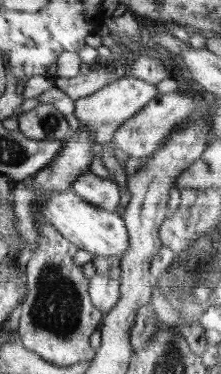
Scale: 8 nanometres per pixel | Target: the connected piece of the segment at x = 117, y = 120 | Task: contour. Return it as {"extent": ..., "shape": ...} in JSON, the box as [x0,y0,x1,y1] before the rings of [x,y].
{"extent":[75,74,159,147],"shape":[[[125,74],[115,82],[103,86],[94,94],[75,100],[75,116],[81,127],[87,127],[93,133],[95,143],[100,147],[111,143],[119,126],[137,115],[137,112],[143,110],[157,96],[159,96],[159,92],[156,84]]]}

